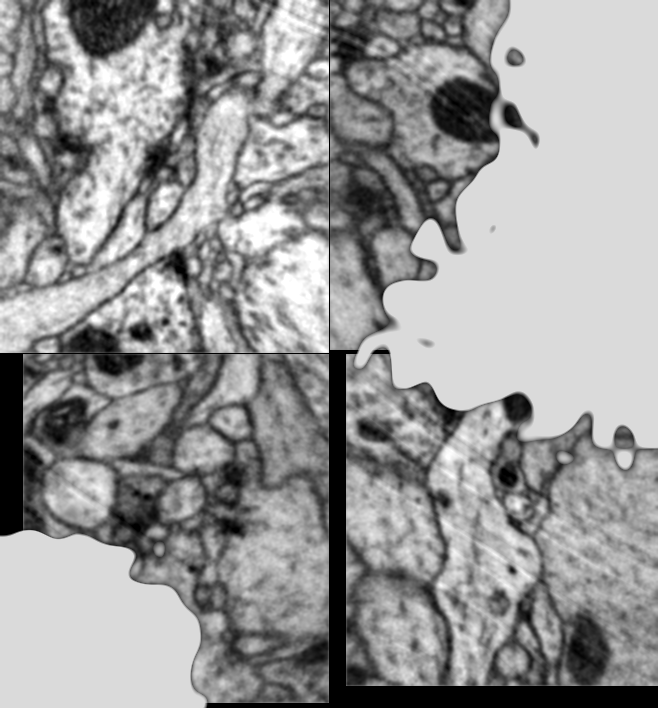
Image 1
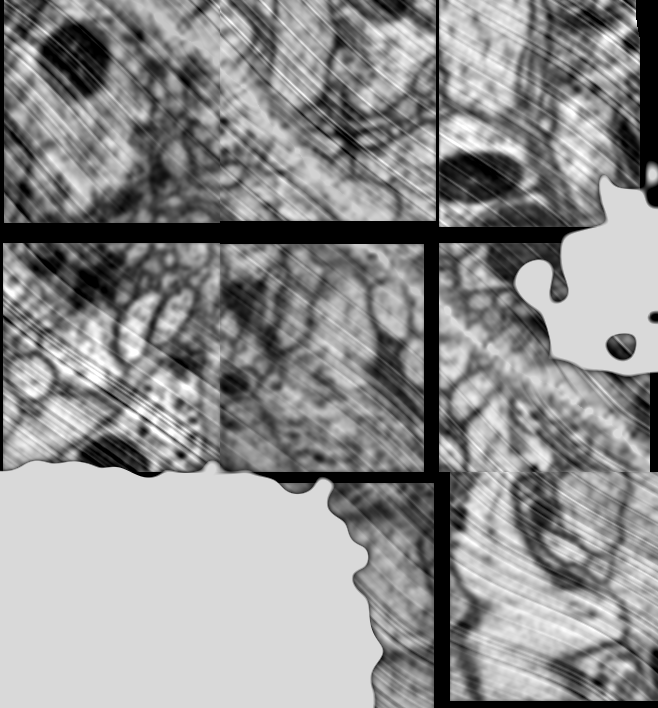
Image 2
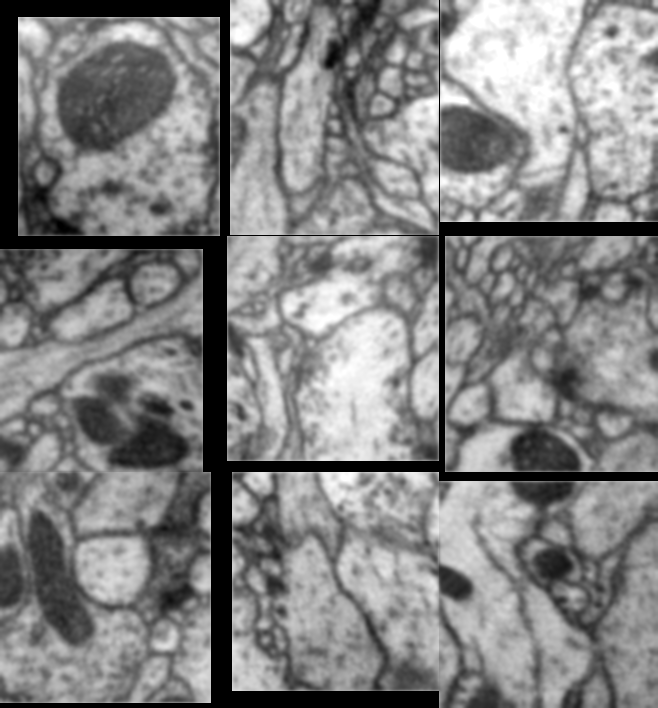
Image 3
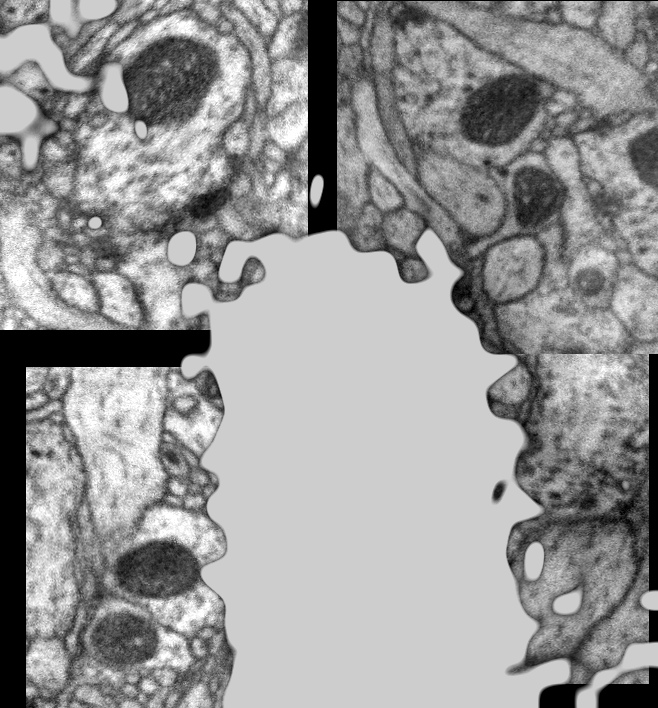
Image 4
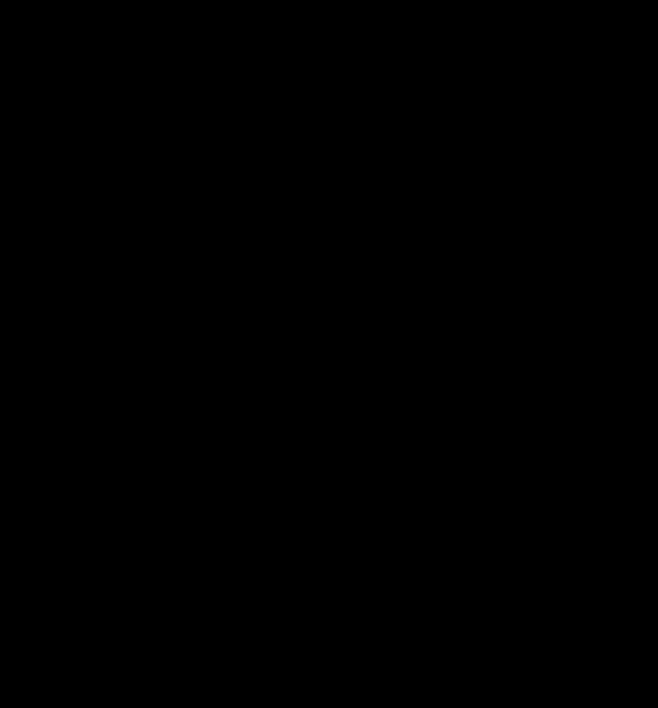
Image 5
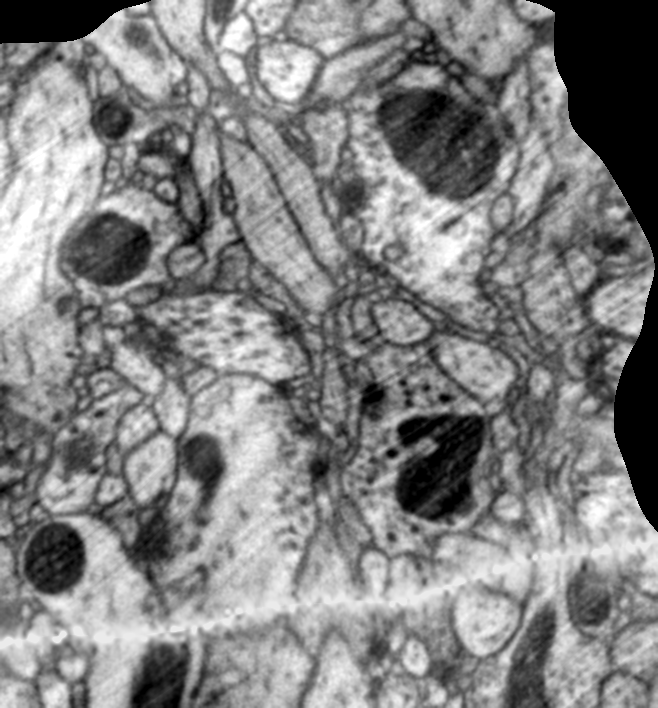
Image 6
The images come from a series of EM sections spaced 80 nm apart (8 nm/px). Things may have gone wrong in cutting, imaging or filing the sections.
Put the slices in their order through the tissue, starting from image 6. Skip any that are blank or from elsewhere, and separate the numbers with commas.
6, 3, 1, 4, 2

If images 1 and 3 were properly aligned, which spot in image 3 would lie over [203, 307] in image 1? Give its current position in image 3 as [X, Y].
[261, 378]

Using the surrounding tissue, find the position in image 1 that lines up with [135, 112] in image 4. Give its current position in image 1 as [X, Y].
[135, 24]

